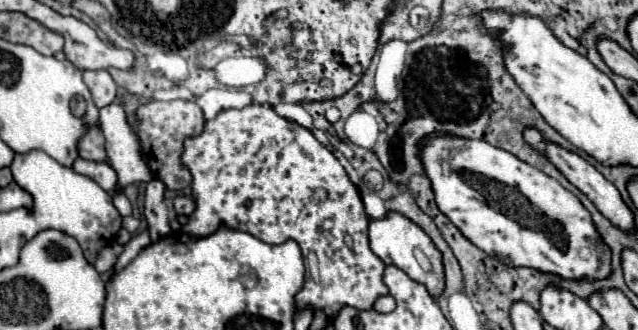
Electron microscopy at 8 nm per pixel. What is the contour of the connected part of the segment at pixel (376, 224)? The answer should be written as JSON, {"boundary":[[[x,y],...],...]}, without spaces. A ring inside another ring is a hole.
{"boundary":[[[387,212],[383,218],[373,218],[369,222],[369,244],[371,244],[371,250],[385,262],[385,264],[393,264],[397,266],[399,270],[403,270],[411,280],[423,284],[429,294],[437,300],[443,290],[445,290],[445,268],[443,268],[443,256],[441,252],[437,250],[437,246],[433,244],[433,240],[427,236],[425,230],[421,230],[421,226],[417,226],[413,220],[405,218],[403,214],[393,214],[393,212]],[[415,250],[421,250],[429,264],[431,264],[431,270],[425,270],[419,266],[417,258],[415,258]]]}

